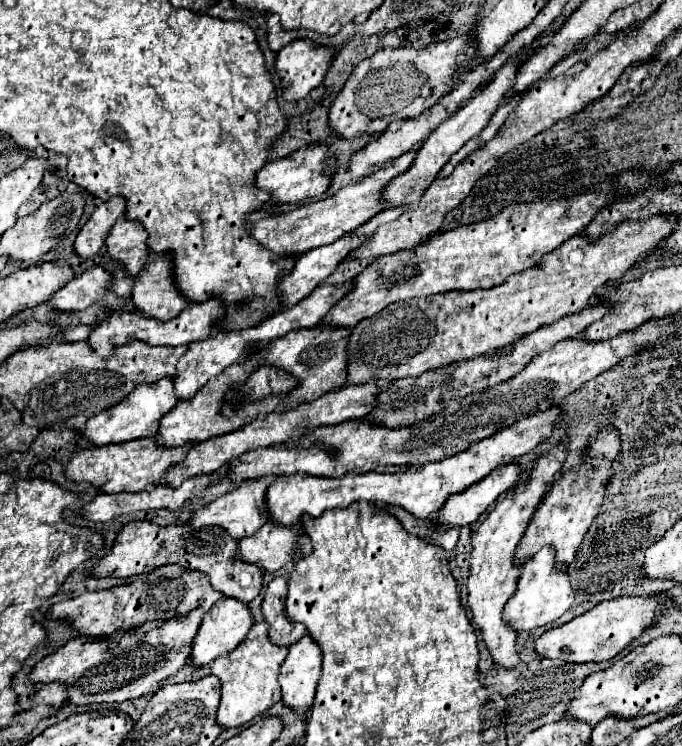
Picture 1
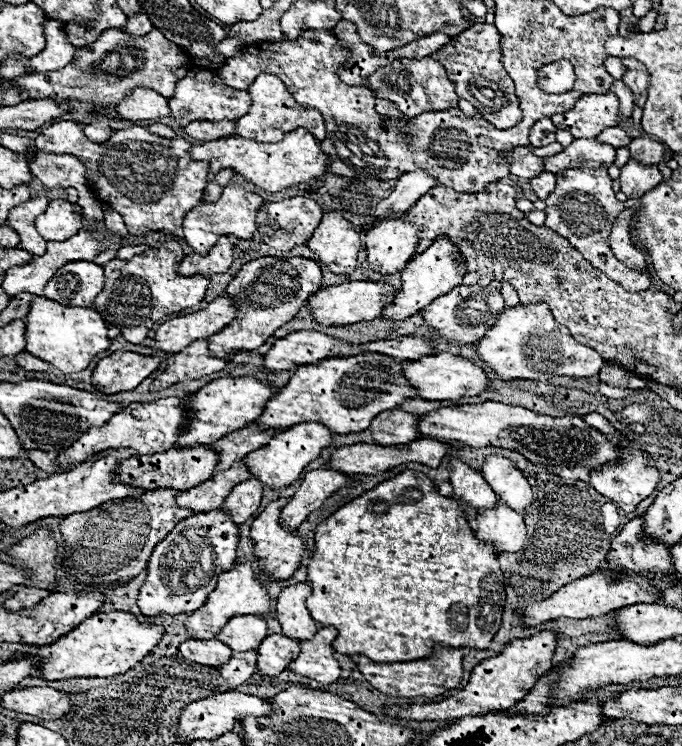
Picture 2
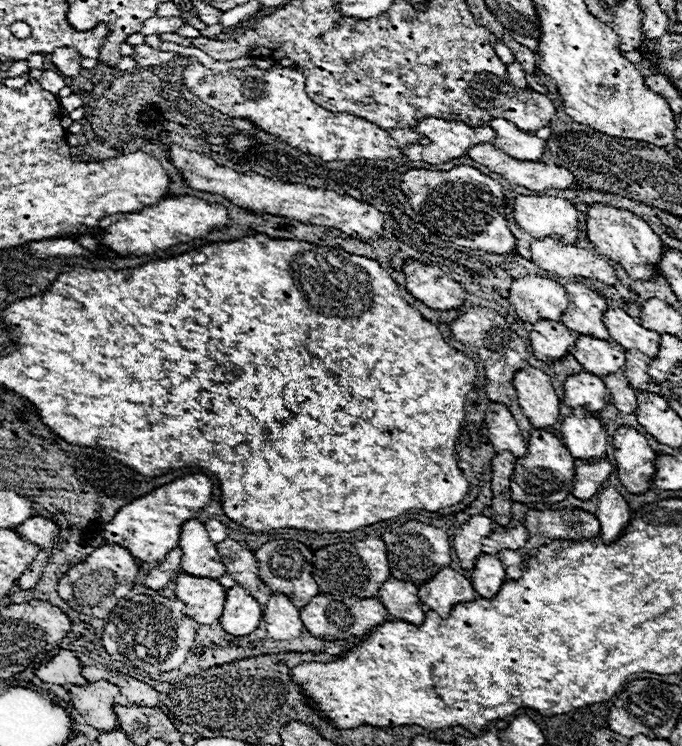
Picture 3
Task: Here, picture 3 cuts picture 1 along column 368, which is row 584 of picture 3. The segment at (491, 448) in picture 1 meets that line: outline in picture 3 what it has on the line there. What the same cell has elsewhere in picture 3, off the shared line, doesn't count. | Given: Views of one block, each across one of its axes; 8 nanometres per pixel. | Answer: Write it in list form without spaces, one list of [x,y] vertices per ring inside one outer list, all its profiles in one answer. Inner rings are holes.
[[[478,556],[472,570],[472,586],[482,598],[492,598],[498,594],[504,578],[504,564],[496,556]]]

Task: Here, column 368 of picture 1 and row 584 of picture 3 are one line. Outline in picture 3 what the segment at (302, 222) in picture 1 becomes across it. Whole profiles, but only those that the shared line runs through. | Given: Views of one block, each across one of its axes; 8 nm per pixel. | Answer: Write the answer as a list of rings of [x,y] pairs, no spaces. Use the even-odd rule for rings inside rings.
[[[180,574],[174,580],[174,594],[178,600],[186,604],[184,614],[198,624],[214,624],[218,622],[226,590],[210,578],[194,578],[188,574]]]

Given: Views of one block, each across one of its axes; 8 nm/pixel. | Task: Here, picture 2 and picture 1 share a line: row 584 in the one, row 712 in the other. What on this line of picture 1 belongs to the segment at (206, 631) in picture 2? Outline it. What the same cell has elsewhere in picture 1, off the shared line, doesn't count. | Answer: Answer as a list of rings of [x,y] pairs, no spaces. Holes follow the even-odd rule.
[[[260,622],[250,628],[248,636],[238,644],[236,650],[232,650],[224,658],[216,658],[216,662],[210,664],[212,674],[222,682],[222,700],[216,712],[216,722],[222,728],[240,728],[280,700],[278,670],[284,658],[286,648],[274,646],[268,640],[268,628],[264,626],[264,622]]]

